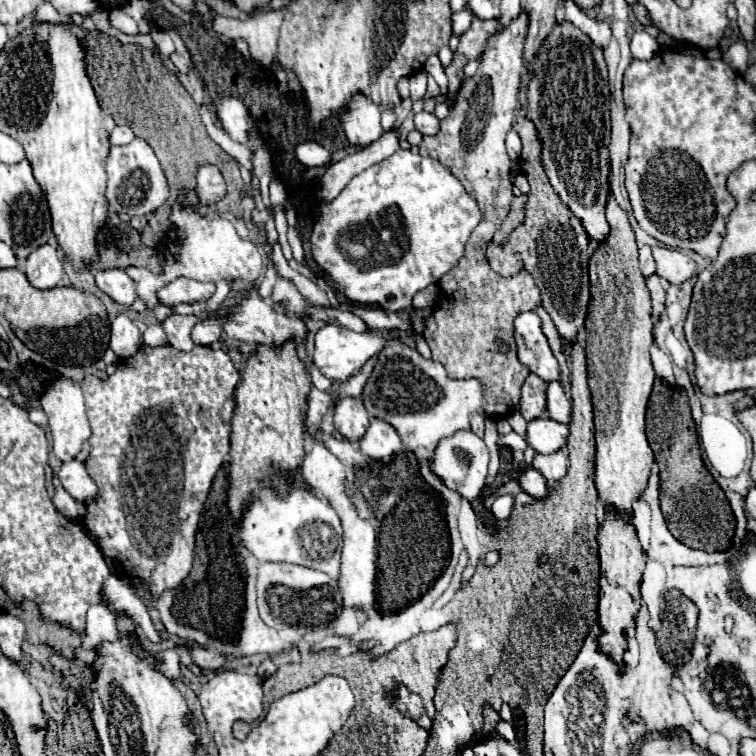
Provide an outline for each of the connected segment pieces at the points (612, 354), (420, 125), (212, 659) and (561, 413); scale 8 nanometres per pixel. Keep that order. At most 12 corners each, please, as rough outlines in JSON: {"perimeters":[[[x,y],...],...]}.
{"perimeters":[[[626,212],[590,260],[588,382],[602,508],[654,462],[652,302]],[[424,112],[414,116],[416,130],[432,136],[440,128],[434,114]],[[192,648],[190,658],[202,670],[218,670],[224,658],[214,650]],[[558,380],[548,382],[546,408],[552,420],[568,424],[572,400]]]}

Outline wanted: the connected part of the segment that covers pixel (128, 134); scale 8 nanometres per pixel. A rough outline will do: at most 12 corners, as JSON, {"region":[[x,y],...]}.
{"region":[[116,126],[110,144],[130,144],[134,132],[128,126]]}

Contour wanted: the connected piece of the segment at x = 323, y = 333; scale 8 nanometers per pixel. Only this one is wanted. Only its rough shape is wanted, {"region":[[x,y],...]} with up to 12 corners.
{"region":[[326,324],[313,362],[344,382],[390,338],[416,348],[410,330],[354,332]]}

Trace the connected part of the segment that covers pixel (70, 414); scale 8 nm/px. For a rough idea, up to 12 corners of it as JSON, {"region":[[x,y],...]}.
{"region":[[52,380],[40,406],[52,450],[72,460],[90,438],[82,388]]}

